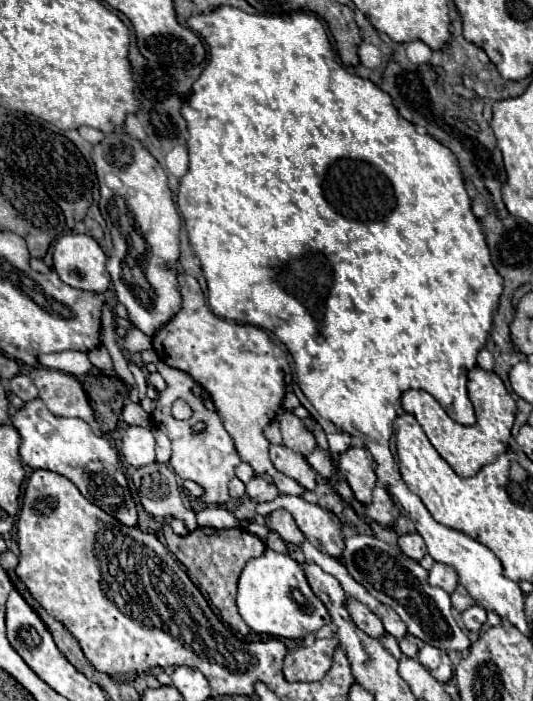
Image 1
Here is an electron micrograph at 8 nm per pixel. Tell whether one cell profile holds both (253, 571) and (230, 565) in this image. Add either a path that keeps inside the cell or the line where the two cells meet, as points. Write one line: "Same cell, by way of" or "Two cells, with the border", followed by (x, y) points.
Two cells, with the border (250, 630), (241, 615), (239, 615), (236, 606), (238, 580), (247, 561), (260, 557), (266, 551), (266, 548)

